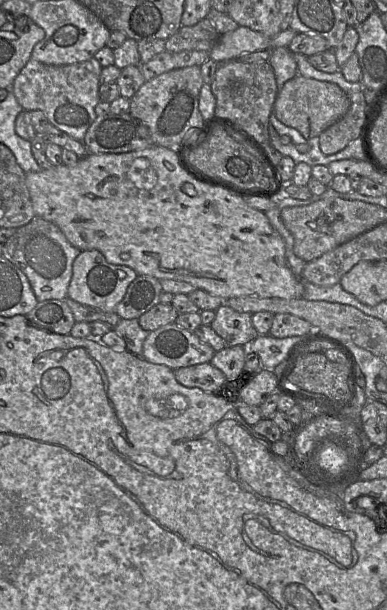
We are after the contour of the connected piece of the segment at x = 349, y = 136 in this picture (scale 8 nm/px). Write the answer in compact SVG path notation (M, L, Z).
M363 92L348 95L350 108L347 113L319 135L320 149L326 155L341 151L357 138L362 141L370 106L366 103Z

